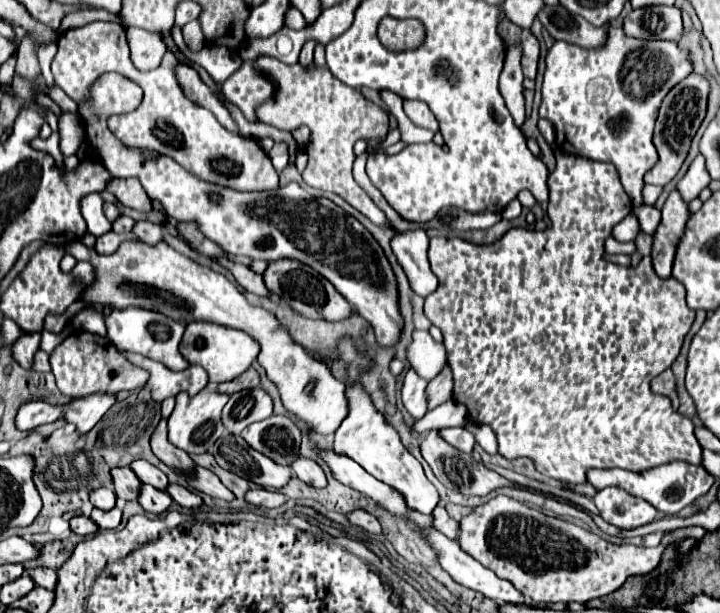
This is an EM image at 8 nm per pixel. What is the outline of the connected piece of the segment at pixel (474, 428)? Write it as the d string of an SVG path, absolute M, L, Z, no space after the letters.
M467 423L465 429L469 429L469 433L473 433L475 441L487 451L487 453L497 453L497 437L493 433L493 429L489 429L489 425L483 423Z

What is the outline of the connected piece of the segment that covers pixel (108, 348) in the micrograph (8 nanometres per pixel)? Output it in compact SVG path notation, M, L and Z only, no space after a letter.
M71 333L67 341L63 341L63 345L55 349L55 353L51 353L51 369L57 379L59 391L73 399L93 393L119 393L141 389L149 379L149 373L143 367L137 367L129 363L123 355L119 355L107 337L91 333Z

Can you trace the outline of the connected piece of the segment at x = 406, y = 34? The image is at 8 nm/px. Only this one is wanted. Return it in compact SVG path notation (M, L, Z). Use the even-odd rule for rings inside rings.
M384 17L378 27L378 38L392 51L417 49L421 41L425 41L423 23L417 19L395 19Z

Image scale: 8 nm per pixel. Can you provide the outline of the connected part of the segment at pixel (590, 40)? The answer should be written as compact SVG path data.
M545 5L545 9L541 9L537 17L543 23L543 27L553 35L553 39L567 41L583 49L599 49L607 41L609 25L593 27L583 17L569 13L561 5L559 7Z

